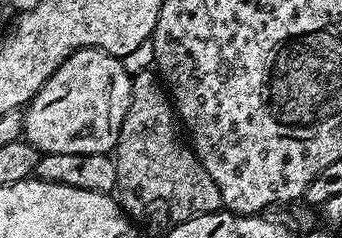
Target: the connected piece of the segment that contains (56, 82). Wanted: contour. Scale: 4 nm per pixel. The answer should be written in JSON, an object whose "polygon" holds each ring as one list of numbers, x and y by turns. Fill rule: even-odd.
{"polygon":[[84,47,62,61,60,68,23,108,23,138,45,155,115,152,131,96,132,75,123,62,98,47]]}

